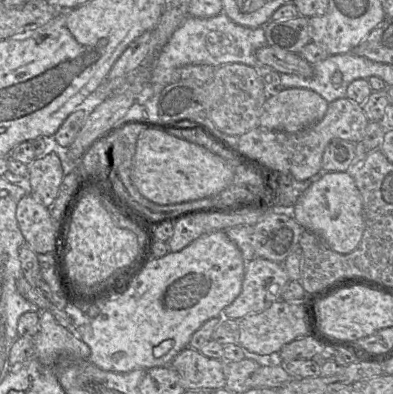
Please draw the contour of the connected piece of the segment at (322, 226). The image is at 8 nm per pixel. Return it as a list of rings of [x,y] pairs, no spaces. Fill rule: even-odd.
[[[322,172],[289,210],[303,229],[316,233],[333,251],[349,254],[359,245],[364,230],[363,201],[354,178],[347,172]]]

